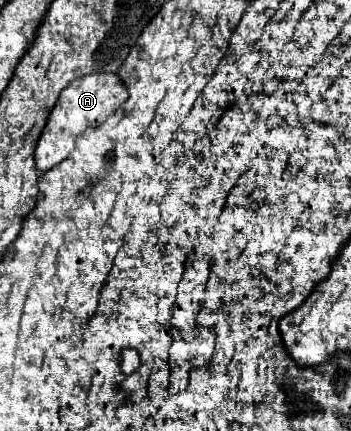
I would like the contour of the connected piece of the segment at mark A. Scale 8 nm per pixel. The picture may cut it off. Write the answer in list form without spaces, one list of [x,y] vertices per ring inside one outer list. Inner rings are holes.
[[[94,73],[94,75],[84,75],[82,79],[72,81],[62,93],[58,103],[48,115],[48,123],[38,139],[36,145],[36,167],[38,171],[48,171],[60,161],[64,161],[70,151],[74,149],[76,139],[88,129],[88,127],[98,127],[102,121],[106,121],[116,109],[128,99],[128,89],[124,87],[122,79],[116,73]]]

